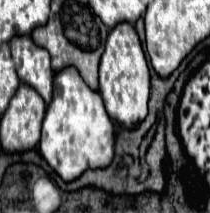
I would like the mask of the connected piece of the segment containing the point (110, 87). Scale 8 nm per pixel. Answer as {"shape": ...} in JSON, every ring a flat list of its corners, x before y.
{"shape":[[127,22,115,26,105,42,105,52,99,66,99,94,103,96,107,114,123,126,135,128,145,120,149,102,149,66,139,36,135,28]]}

